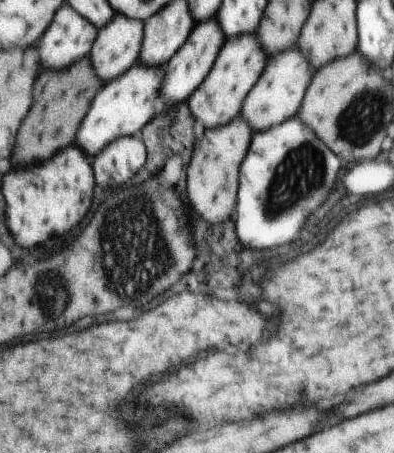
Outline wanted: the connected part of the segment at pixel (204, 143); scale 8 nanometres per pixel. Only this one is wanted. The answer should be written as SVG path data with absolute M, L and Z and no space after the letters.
M236 116L234 121L216 130L205 130L200 145L196 147L191 163L187 169L188 197L190 205L212 225L228 221L236 209L236 169L242 165L244 156L247 155L250 143L250 129L248 121L242 121Z

